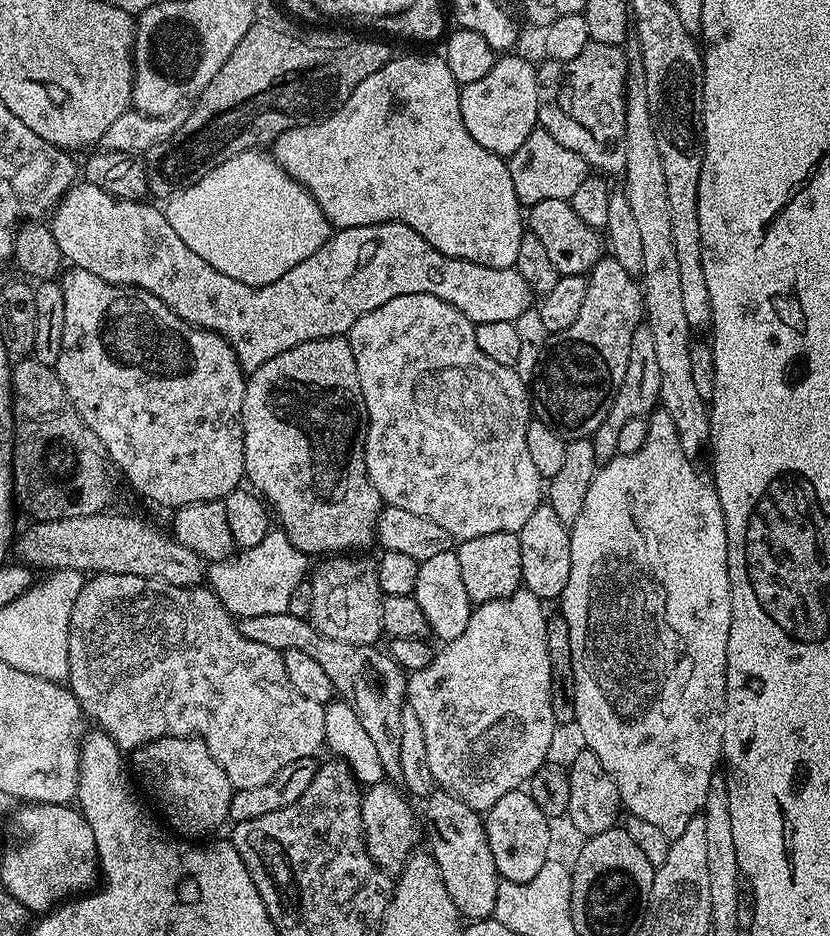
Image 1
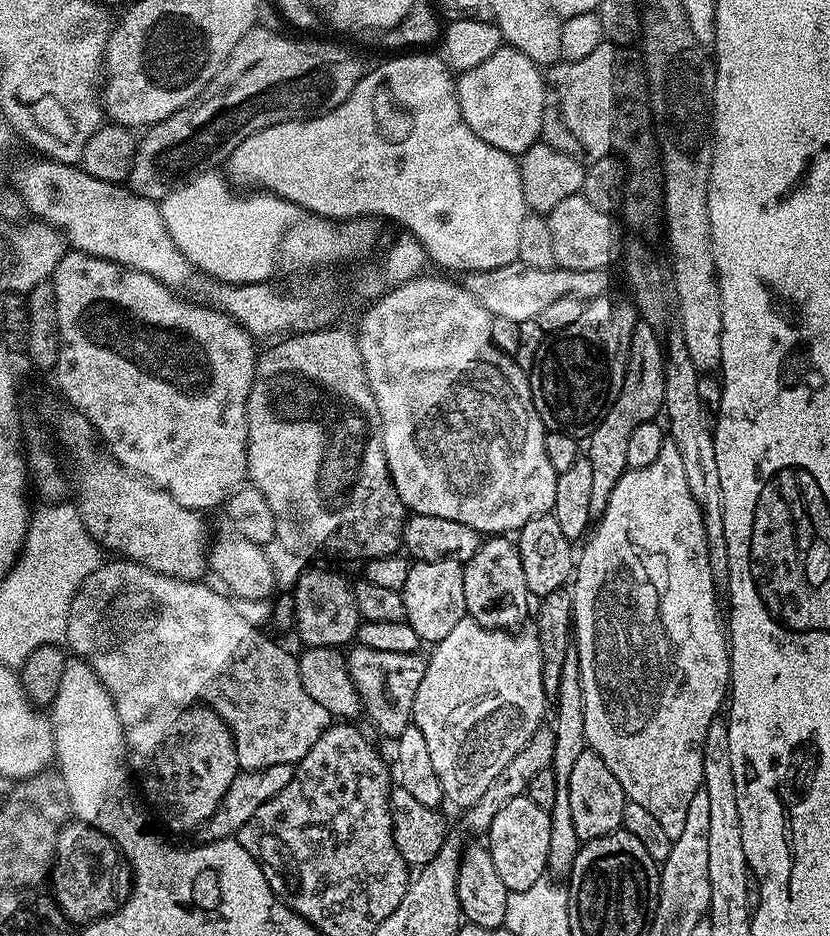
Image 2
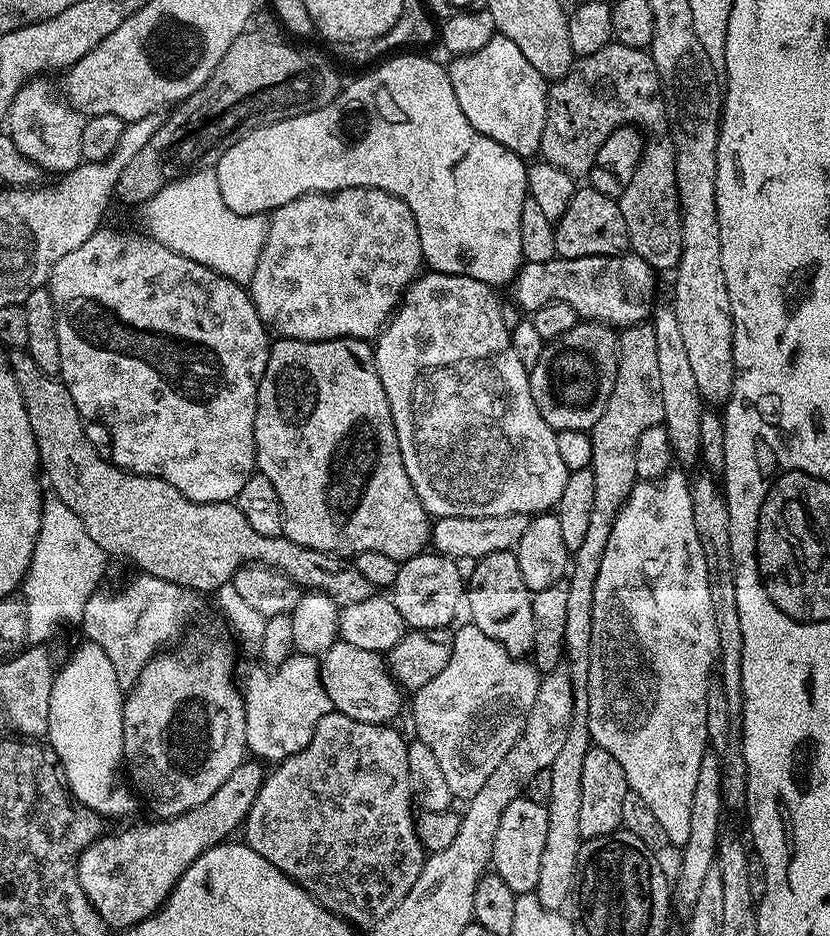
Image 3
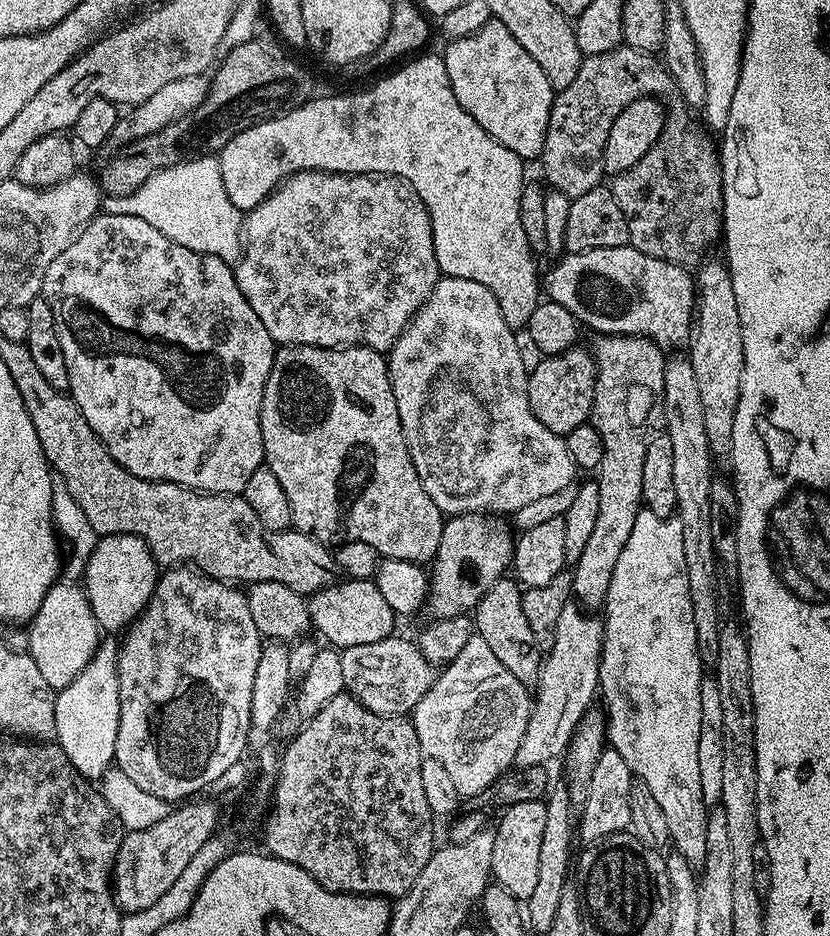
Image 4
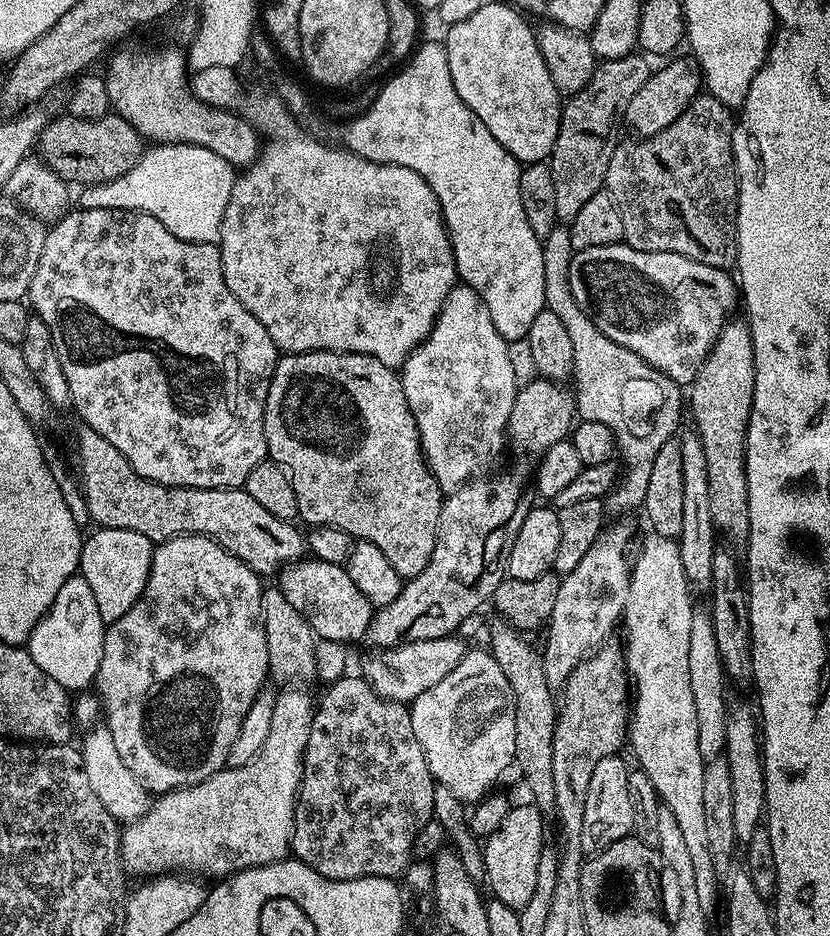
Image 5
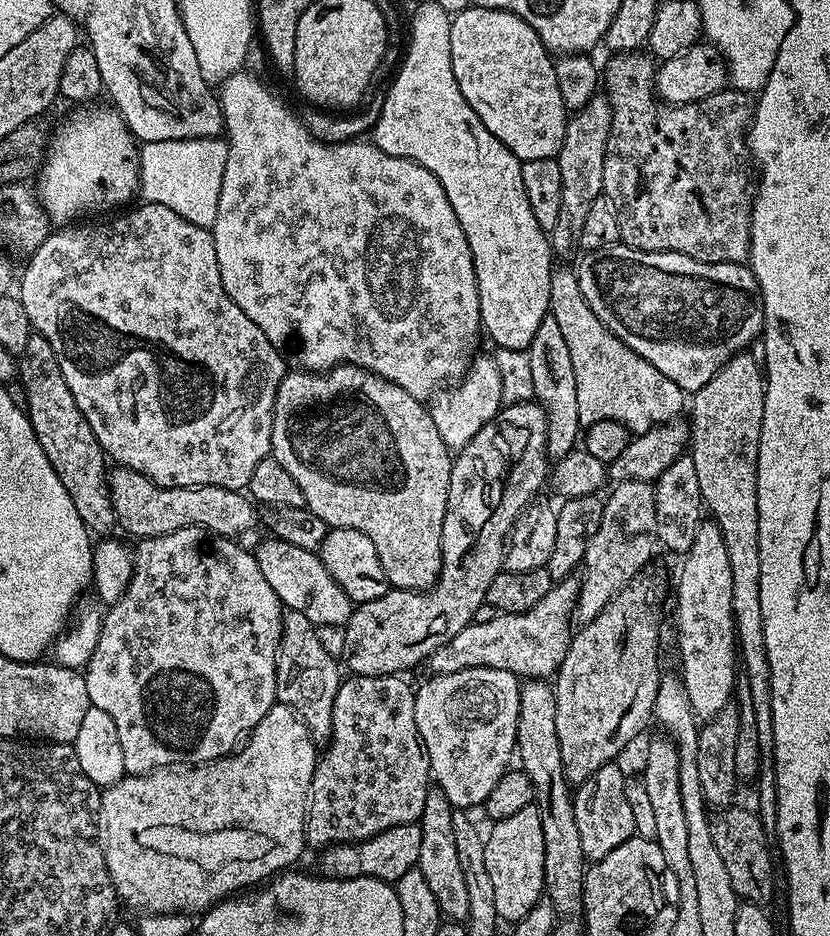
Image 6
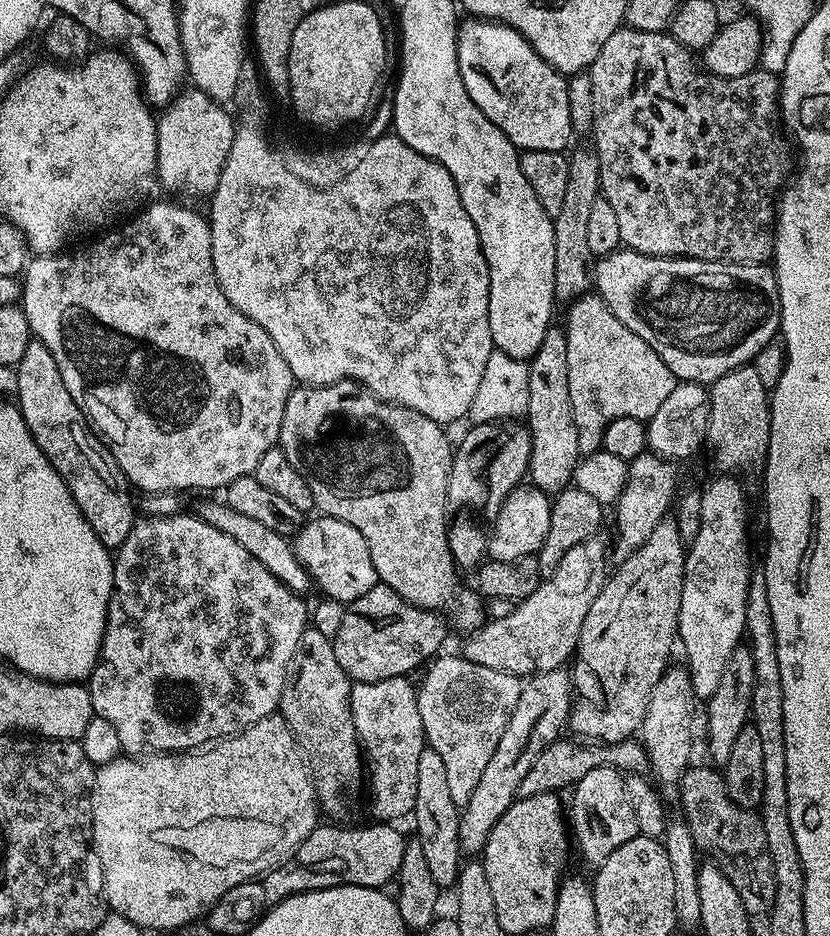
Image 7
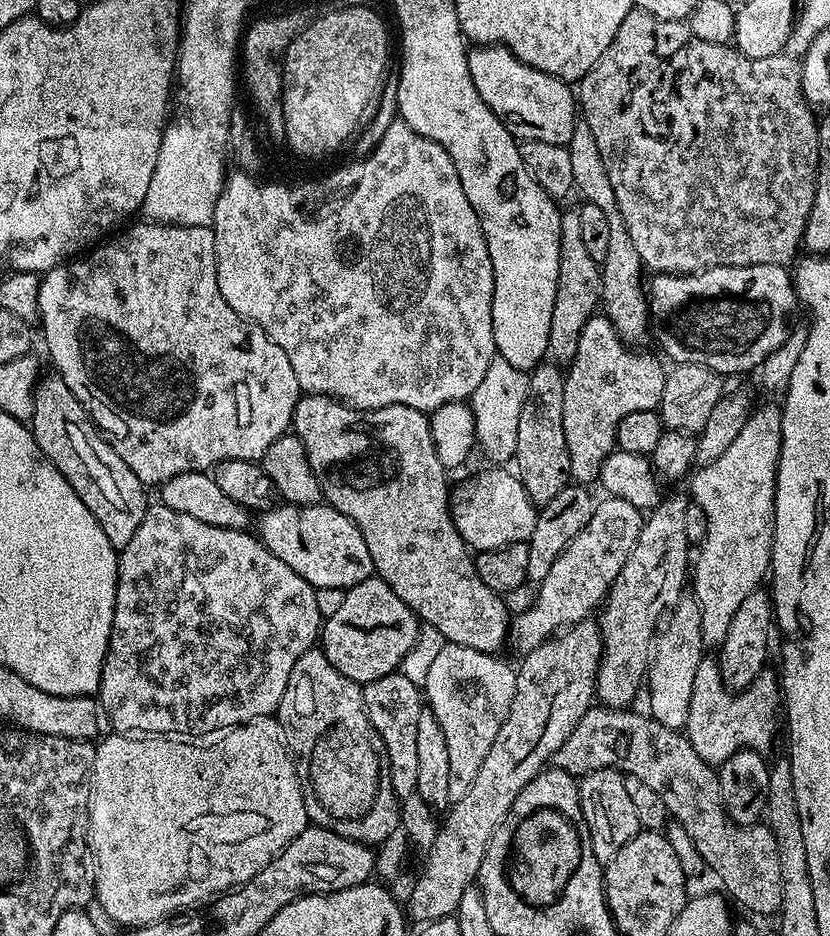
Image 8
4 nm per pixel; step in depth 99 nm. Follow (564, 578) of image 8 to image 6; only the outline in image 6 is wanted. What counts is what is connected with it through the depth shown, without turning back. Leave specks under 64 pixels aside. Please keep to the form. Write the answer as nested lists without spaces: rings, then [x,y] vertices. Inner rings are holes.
[[[579,579],[555,581],[538,606],[532,606],[525,612],[498,614],[490,622],[470,623],[458,630],[458,634],[454,634],[446,646],[438,646],[438,650],[428,657],[427,667],[432,667],[431,671],[436,674],[454,674],[458,670],[471,668],[493,668],[513,672],[518,678],[555,677],[573,637],[579,593]]]

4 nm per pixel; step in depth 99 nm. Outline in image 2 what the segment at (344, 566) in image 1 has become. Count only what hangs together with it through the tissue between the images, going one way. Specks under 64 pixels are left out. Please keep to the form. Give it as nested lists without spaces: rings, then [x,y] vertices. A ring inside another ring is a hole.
[[[308,568],[297,578],[294,593],[296,595],[294,632],[300,635],[301,645],[309,648],[348,646],[357,639],[362,617],[351,579],[348,581],[346,577],[339,576],[328,568]]]

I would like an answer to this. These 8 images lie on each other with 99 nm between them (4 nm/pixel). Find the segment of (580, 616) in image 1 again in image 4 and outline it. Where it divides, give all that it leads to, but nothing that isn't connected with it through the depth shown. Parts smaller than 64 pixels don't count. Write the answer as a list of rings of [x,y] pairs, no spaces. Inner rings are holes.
[[[642,510],[638,518],[634,518],[634,530],[630,530],[630,538],[626,538],[626,546],[622,546],[622,554],[618,554],[618,562],[614,565],[614,574],[610,578],[610,586],[602,609],[602,623],[604,641],[600,655],[598,692],[602,700],[604,696],[602,711],[606,717],[607,743],[614,750],[618,750],[618,754],[622,754],[626,766],[630,766],[633,777],[650,786],[650,794],[654,794],[654,799],[658,801],[658,806],[662,806],[662,814],[666,817],[666,830],[671,847],[679,855],[686,857],[692,865],[703,865],[706,858],[706,822],[710,808],[702,798],[702,785],[698,779],[698,734],[702,734],[702,682],[706,679],[706,668],[701,664],[698,654],[698,634],[694,630],[694,606],[690,604],[690,582],[686,578],[686,553],[682,547],[682,522],[679,516],[675,514],[659,516]]]

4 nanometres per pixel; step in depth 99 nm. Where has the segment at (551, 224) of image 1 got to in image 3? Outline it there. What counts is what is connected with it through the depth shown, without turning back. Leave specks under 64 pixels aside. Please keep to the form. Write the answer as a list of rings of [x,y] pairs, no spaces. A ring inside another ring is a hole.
[[[591,186],[577,187],[576,193],[570,198],[570,206],[566,206],[566,214],[562,214],[562,218],[555,221],[555,225],[554,246],[556,247],[557,257],[561,260],[590,258],[591,256],[618,256],[627,253],[630,248],[626,218],[622,218],[619,203],[613,197],[602,194],[597,188]]]

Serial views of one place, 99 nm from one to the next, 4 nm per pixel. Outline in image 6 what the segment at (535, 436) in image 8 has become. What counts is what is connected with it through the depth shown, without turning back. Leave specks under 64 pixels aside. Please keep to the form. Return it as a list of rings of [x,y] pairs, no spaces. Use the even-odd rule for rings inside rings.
[[[551,314],[542,318],[542,326],[538,326],[534,342],[530,342],[526,351],[530,358],[530,371],[534,381],[534,400],[544,407],[548,419],[548,455],[553,461],[558,461],[577,447],[582,436],[582,425],[578,418],[578,382],[574,382],[570,349],[566,346],[558,321]]]

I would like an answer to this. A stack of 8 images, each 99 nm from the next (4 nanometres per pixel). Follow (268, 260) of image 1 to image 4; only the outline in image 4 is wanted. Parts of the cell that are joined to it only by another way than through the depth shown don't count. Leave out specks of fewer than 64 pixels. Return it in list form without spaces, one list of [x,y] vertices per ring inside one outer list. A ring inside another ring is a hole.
[[[197,155],[169,168],[158,170],[134,194],[129,196],[104,196],[103,211],[110,214],[134,214],[150,222],[154,230],[166,234],[170,242],[186,246],[202,254],[214,254],[227,264],[235,265],[242,251],[242,212],[236,208],[222,186],[220,162],[215,155]]]

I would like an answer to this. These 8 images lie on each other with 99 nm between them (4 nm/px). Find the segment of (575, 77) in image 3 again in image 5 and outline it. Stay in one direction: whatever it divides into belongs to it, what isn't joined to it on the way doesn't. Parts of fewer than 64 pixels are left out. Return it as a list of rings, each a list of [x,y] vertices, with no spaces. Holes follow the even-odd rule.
[[[633,54],[597,63],[590,82],[586,82],[582,90],[563,101],[558,138],[550,157],[554,178],[554,206],[558,206],[557,221],[572,221],[574,214],[582,210],[582,205],[604,188],[606,170],[614,147],[612,135],[616,127],[621,127],[630,98],[638,94],[642,82],[646,82],[650,74],[647,62],[643,55]]]

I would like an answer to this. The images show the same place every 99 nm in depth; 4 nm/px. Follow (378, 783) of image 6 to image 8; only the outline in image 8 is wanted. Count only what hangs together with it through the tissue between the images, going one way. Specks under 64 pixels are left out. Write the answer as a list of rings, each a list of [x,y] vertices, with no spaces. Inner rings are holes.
[[[398,670],[363,685],[364,709],[382,742],[386,746],[388,761],[392,767],[392,785],[397,797],[417,795],[418,786],[418,714],[422,714],[425,701],[421,685],[410,682]]]

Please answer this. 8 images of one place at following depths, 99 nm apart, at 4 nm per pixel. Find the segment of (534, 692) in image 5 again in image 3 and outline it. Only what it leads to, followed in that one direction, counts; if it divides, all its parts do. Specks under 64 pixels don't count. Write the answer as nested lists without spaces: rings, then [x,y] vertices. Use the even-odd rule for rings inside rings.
[[[498,550],[494,554],[486,554],[481,560],[471,565],[472,577],[466,580],[466,612],[470,615],[470,622],[486,634],[486,638],[494,638],[506,654],[517,658],[524,658],[531,653],[534,646],[534,610],[532,609],[532,594],[522,578],[522,570],[518,570],[518,558],[515,551]]]

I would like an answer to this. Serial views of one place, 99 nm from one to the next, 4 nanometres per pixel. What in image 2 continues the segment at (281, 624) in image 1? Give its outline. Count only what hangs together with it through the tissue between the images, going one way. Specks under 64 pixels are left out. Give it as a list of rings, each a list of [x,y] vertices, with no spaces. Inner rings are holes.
[[[363,646],[347,649],[348,673],[360,695],[363,711],[368,712],[372,724],[384,736],[395,738],[412,723],[414,694],[426,674],[427,659],[420,652],[410,654],[389,654],[387,650],[374,650]]]

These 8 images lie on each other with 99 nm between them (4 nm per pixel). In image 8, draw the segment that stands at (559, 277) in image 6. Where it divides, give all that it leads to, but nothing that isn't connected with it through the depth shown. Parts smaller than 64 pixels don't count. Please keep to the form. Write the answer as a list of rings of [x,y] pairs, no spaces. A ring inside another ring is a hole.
[[[592,316],[582,326],[582,338],[578,338],[578,354],[567,365],[564,377],[564,397],[562,398],[562,430],[566,434],[566,450],[570,454],[571,479],[581,486],[599,481],[602,462],[616,448],[618,422],[626,414],[637,410],[656,410],[660,407],[662,386],[666,375],[665,365],[660,365],[654,357],[644,350],[633,350],[621,340],[607,316]]]

